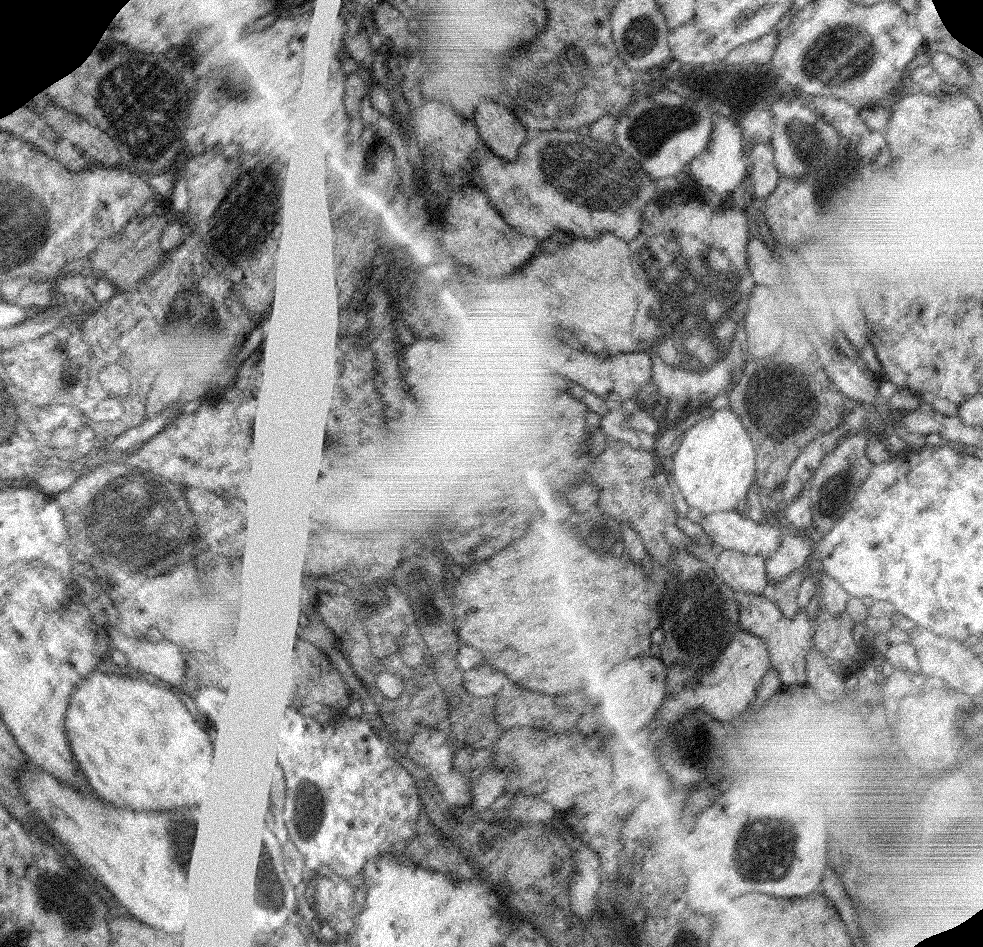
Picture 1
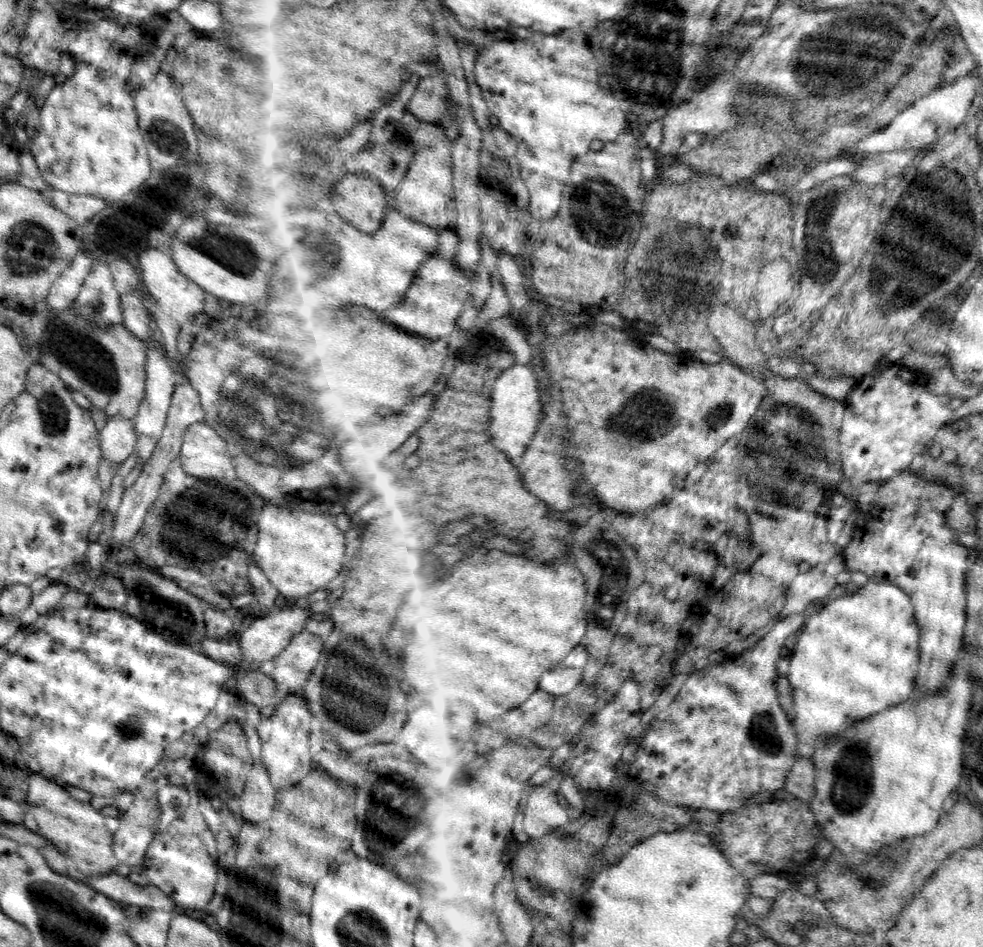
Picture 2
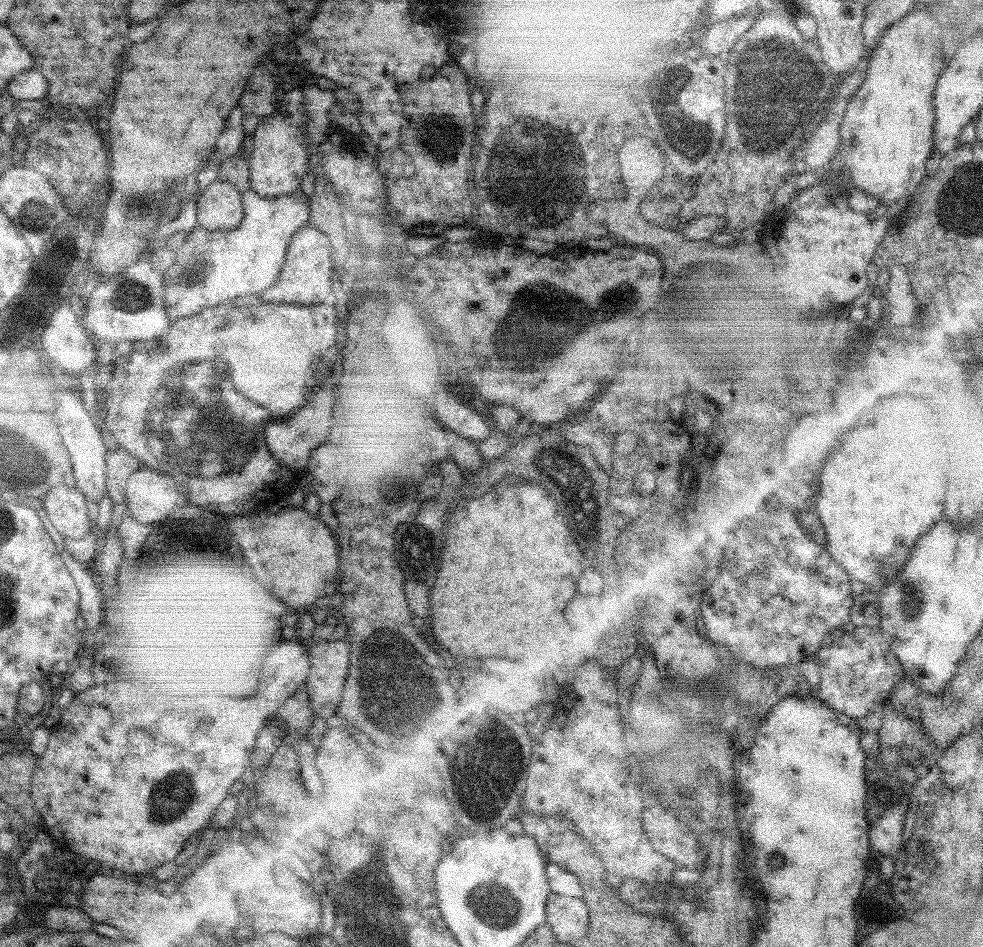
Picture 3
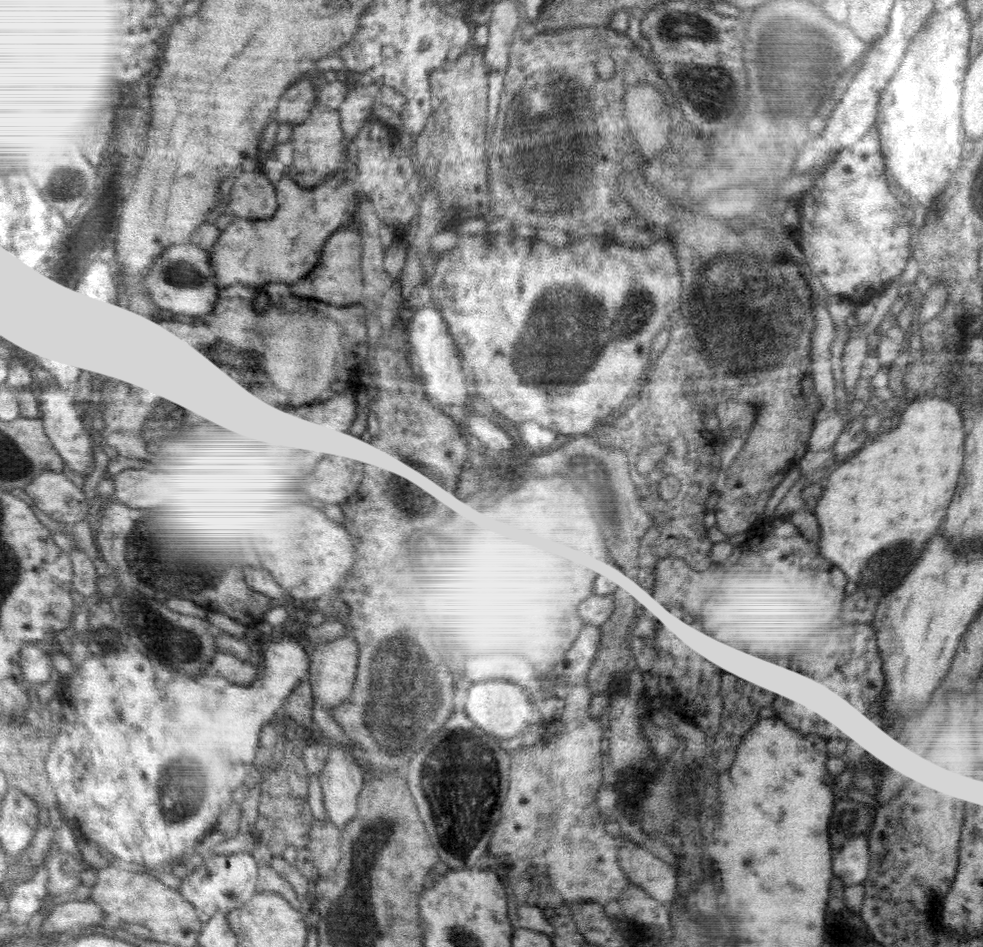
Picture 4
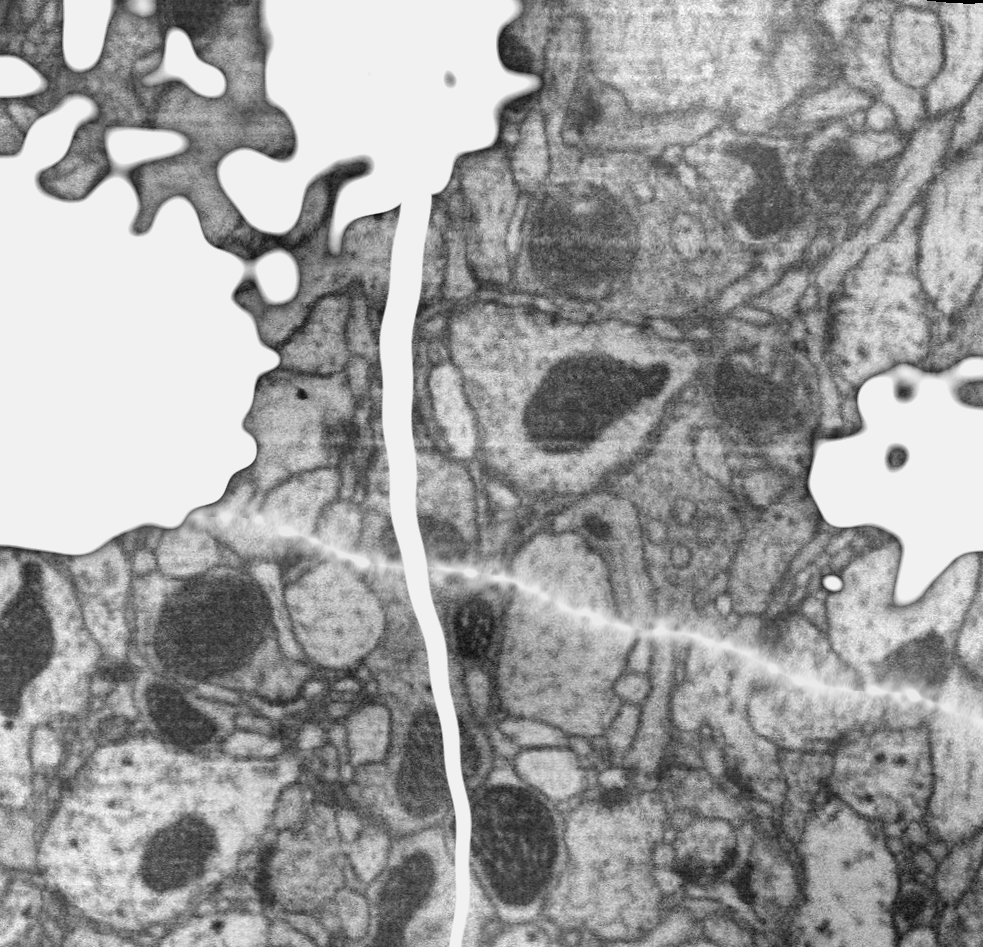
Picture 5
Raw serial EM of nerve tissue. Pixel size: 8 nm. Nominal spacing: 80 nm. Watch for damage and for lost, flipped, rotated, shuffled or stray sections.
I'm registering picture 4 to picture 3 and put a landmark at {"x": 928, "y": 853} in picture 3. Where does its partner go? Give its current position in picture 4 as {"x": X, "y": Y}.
{"x": 896, "y": 869}

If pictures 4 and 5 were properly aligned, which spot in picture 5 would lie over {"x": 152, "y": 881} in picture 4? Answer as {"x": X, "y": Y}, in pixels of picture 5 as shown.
{"x": 137, "y": 942}

